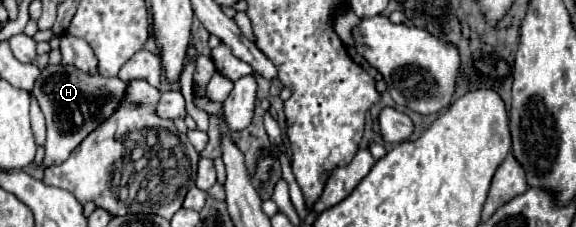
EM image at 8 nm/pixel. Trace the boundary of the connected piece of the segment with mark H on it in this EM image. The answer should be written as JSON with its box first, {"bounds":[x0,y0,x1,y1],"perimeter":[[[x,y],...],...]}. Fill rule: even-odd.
{"bounds":[31,64,127,166],"perimeter":[[[47,64],[45,68],[41,68],[31,96],[39,102],[47,124],[43,166],[65,162],[69,154],[119,108],[119,104],[125,100],[125,90],[127,82],[119,78],[105,78],[101,74],[91,76],[89,72],[83,72],[73,64]]]}

